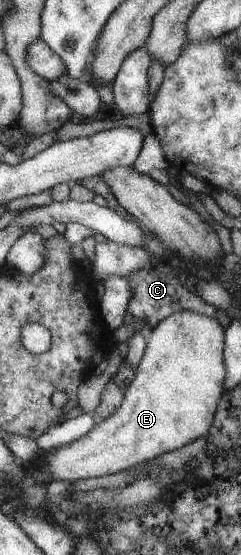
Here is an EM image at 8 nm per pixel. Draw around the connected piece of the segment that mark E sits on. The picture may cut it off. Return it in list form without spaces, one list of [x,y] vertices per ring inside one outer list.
[[[181,311],[160,320],[150,334],[146,335],[145,352],[135,369],[135,378],[129,383],[120,407],[110,417],[96,424],[86,435],[68,445],[51,449],[43,461],[41,470],[62,482],[112,475],[184,447],[201,436],[206,437],[215,411],[218,410],[218,401],[224,394],[224,330],[211,317],[211,311],[204,315]]]

